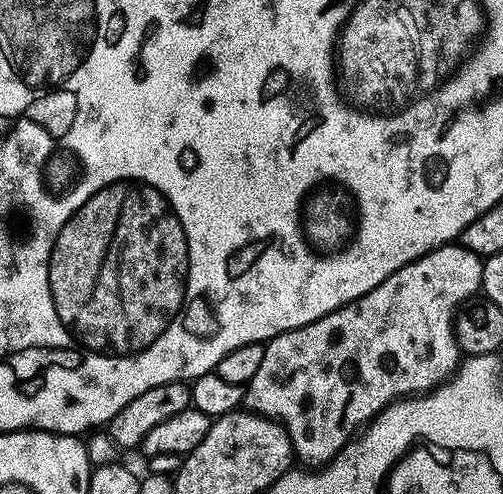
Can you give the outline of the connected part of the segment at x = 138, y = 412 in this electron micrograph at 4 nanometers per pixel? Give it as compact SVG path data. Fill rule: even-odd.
M213 372L193 381L192 387L189 383L175 382L164 385L162 388L152 389L145 396L139 397L133 404L127 406L118 417L109 425L108 432L111 441L122 448L141 447L146 436L181 412L188 410L193 404L195 409L202 411L211 418L224 417L228 413L233 413L239 407L239 399L232 398L232 387L226 384L219 376ZM190 389L192 389L192 392ZM193 400L193 402L191 402ZM111 432L111 433L110 433Z

